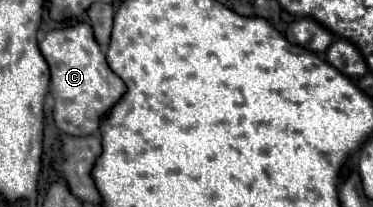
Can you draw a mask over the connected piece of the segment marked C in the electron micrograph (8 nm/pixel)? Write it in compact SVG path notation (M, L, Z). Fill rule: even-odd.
M77 22L67 28L51 30L39 42L39 50L51 70L51 96L55 100L55 126L69 136L89 136L99 128L99 120L125 94L123 80L111 72L105 54L93 38L87 22Z

